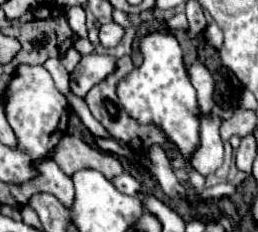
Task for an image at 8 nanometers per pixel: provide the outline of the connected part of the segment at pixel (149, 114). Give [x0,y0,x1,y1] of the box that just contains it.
[117,33,199,155]

